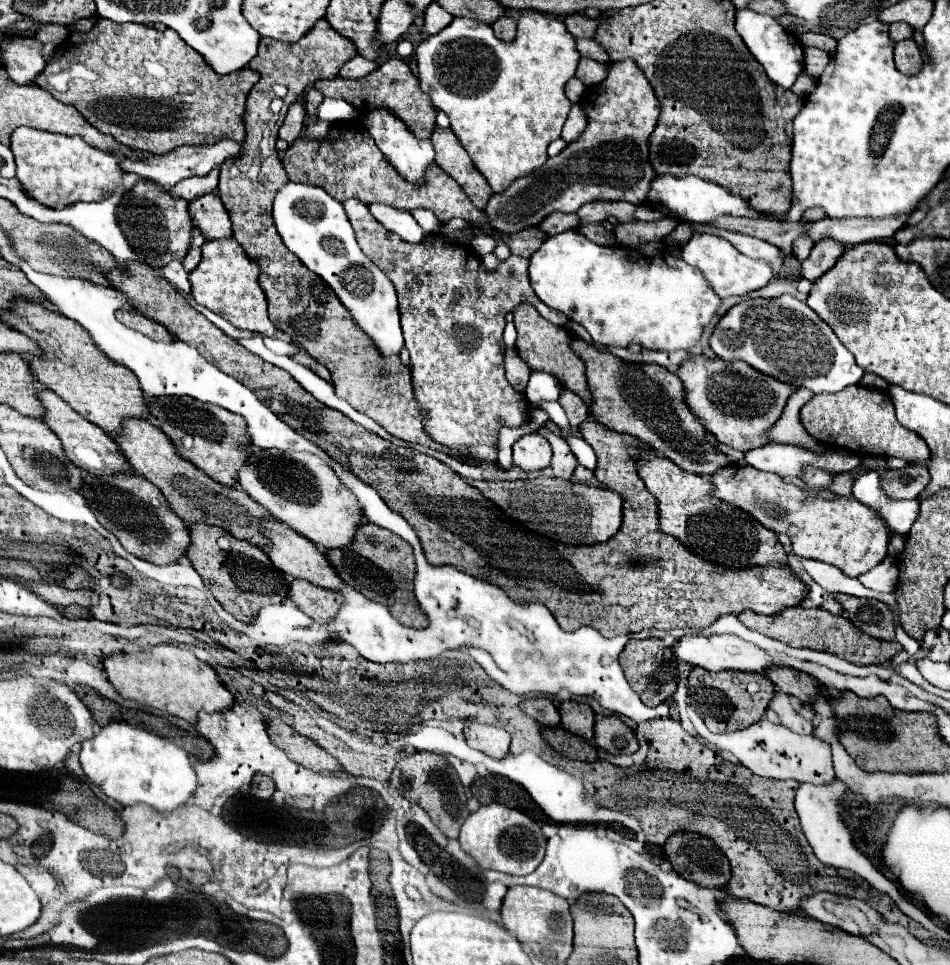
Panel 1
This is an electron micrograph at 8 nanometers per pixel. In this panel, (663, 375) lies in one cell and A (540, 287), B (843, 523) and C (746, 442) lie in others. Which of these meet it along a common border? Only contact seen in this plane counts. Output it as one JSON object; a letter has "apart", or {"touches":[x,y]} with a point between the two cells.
{"A":{"touches":[600,347]},"B":{"touches":[720,469]},"C":{"touches":[688,404]}}

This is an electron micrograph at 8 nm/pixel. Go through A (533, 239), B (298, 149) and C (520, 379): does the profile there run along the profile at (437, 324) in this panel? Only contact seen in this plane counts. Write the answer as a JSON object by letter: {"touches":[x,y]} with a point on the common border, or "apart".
{"A":{"touches":[520,255]},"B":{"touches":[357,199]},"C":{"touches":[506,376]}}

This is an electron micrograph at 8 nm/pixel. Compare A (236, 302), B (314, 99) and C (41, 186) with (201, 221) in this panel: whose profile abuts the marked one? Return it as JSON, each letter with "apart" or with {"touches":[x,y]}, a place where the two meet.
{"A":{"touches":[219,239]},"B":"apart","C":"apart"}

